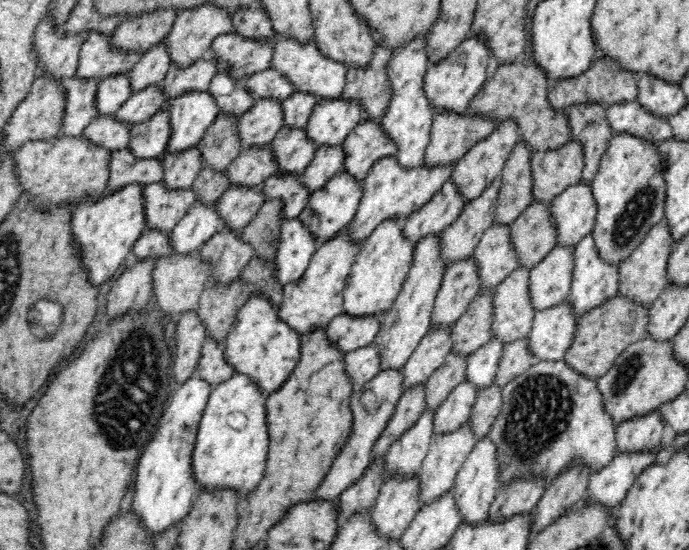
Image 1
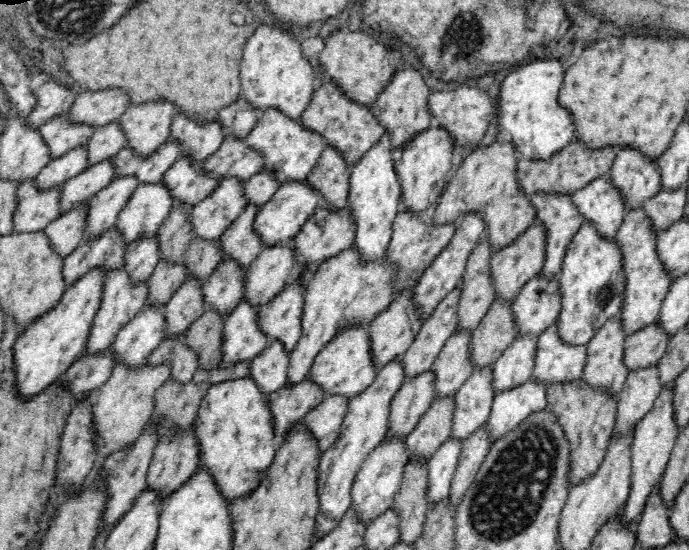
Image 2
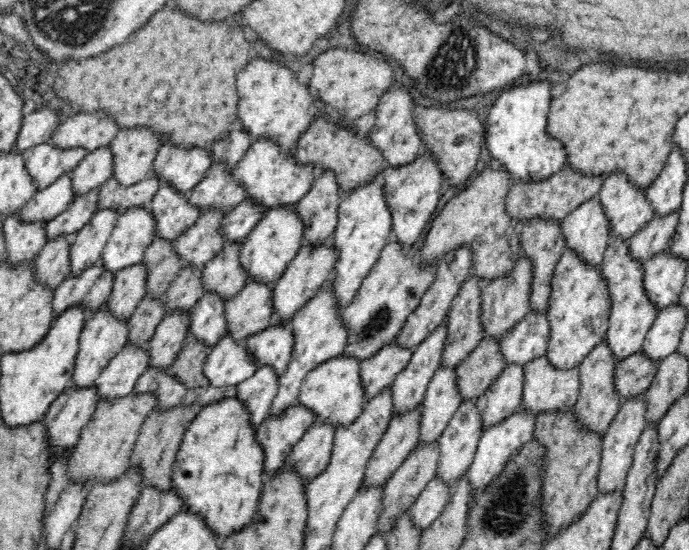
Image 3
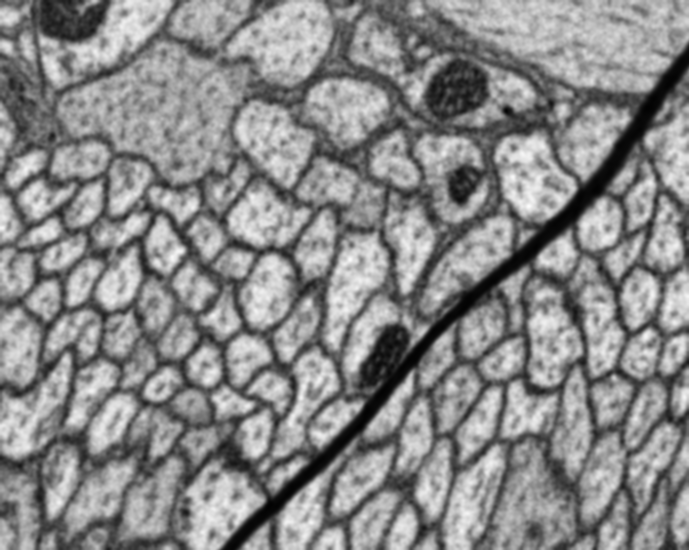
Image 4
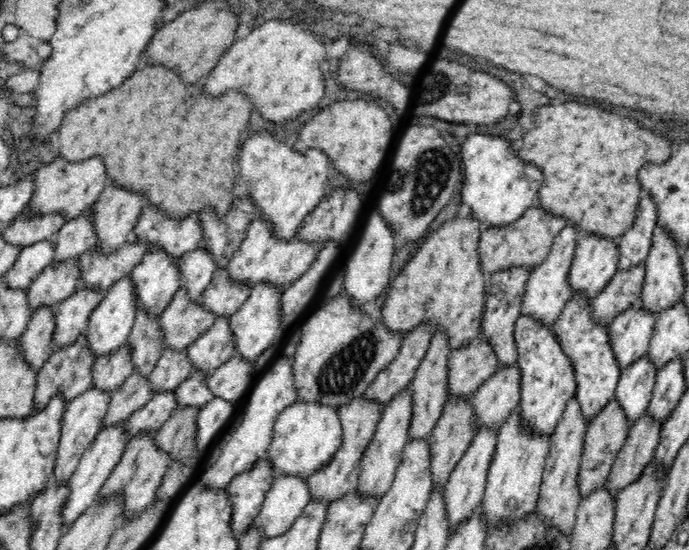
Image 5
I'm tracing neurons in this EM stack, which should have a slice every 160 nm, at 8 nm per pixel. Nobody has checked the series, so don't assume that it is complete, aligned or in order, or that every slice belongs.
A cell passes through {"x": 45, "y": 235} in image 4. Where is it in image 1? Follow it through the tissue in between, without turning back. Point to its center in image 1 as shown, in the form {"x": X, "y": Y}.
{"x": 113, "y": 92}

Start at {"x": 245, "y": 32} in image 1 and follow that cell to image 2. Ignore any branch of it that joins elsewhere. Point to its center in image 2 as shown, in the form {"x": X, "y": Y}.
{"x": 237, "y": 121}

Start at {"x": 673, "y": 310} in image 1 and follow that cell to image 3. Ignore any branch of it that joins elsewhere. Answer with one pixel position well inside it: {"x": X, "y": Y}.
{"x": 618, "y": 448}

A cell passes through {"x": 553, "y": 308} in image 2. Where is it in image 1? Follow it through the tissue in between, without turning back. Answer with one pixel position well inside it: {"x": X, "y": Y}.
{"x": 574, "y": 213}

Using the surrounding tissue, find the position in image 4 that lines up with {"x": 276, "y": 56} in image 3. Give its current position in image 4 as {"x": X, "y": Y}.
{"x": 282, "y": 61}

